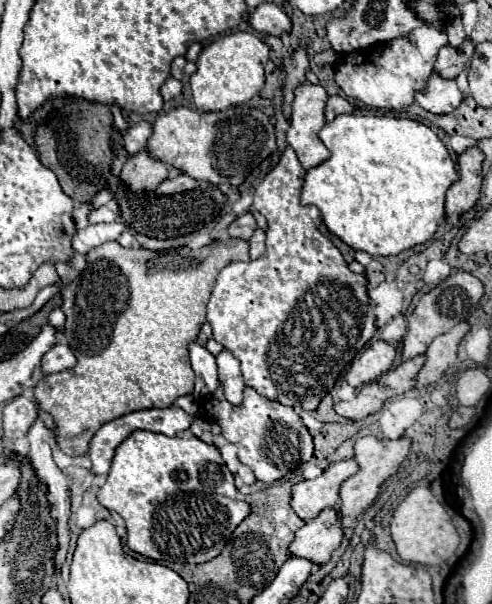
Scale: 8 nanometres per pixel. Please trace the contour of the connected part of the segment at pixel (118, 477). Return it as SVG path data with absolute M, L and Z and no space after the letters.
M133 431L117 449L105 485L97 491L97 499L109 511L117 511L127 525L127 545L131 551L159 563L205 563L221 553L233 527L249 515L249 505L237 499L233 473L223 463L219 449L197 437L167 437L153 431Z

